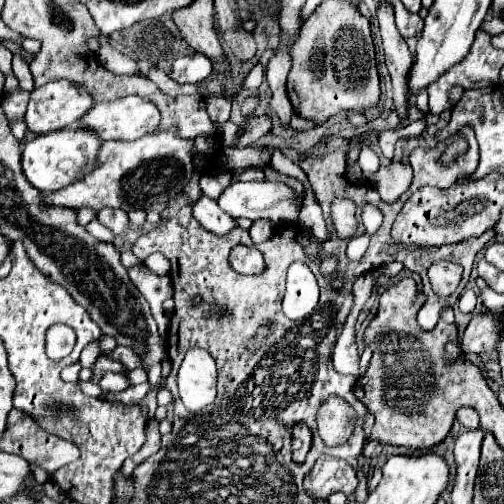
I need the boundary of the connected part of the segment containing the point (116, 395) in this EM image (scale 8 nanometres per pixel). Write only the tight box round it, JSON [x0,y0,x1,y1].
[99,382,151,404]

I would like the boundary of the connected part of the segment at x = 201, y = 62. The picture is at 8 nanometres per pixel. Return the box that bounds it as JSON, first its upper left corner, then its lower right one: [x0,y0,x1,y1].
[169,54,213,84]

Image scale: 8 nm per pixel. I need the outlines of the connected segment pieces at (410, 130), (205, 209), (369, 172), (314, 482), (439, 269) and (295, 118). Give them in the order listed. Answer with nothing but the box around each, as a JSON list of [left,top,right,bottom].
[[397,120,427,138],[193,196,235,234],[358,146,379,179],[303,460,357,500],[429,260,462,296],[290,113,315,132]]

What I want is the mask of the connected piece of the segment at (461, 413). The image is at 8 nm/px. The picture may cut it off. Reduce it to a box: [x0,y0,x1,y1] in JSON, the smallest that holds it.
[457,408,479,430]

